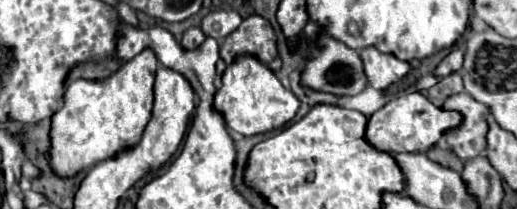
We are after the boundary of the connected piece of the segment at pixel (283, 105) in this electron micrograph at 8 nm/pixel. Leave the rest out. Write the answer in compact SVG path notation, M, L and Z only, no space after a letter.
M239 56L231 66L227 66L221 88L215 94L215 110L223 114L227 126L243 136L255 136L265 132L281 130L297 114L301 102L291 90L285 90L279 78L269 70L267 64L253 56Z

